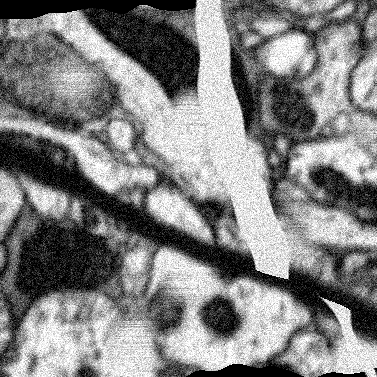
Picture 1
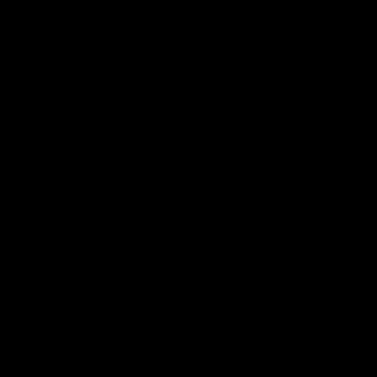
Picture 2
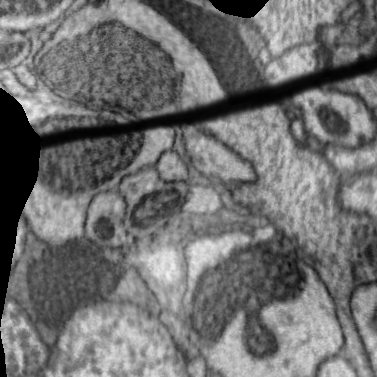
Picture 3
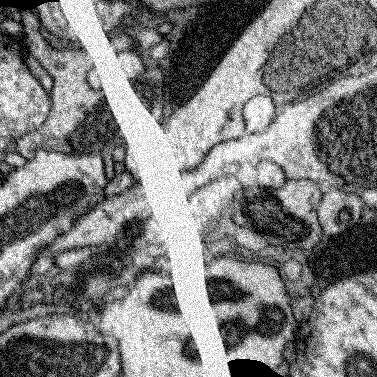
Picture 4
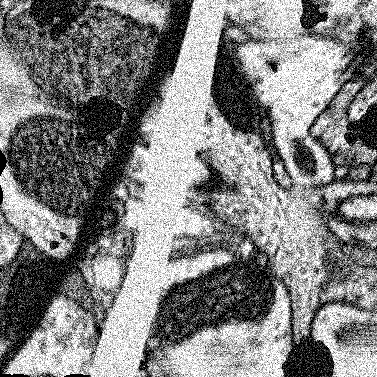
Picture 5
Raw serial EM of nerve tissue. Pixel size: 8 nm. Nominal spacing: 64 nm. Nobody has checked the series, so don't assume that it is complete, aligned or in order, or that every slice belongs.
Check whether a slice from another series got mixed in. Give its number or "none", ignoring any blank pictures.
none

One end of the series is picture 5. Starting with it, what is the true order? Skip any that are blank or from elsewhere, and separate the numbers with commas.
5, 3, 1, 4

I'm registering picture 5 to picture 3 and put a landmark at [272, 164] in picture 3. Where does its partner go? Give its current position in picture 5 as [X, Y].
[258, 187]

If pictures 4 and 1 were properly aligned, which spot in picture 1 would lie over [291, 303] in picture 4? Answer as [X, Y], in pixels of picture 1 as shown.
[142, 295]

